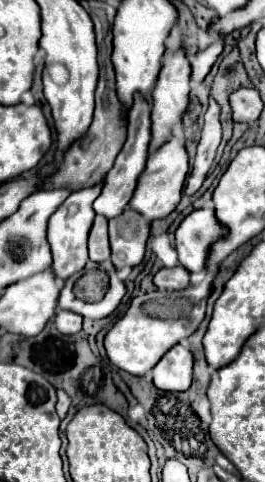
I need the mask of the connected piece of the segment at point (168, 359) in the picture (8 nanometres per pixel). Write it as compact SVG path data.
M175 344L153 368L153 384L163 392L183 392L191 386L193 356L187 346Z

